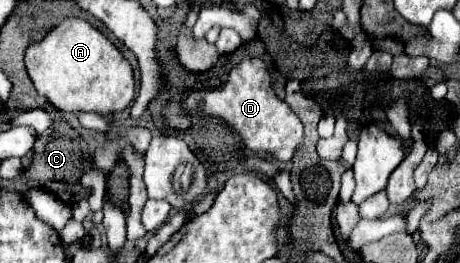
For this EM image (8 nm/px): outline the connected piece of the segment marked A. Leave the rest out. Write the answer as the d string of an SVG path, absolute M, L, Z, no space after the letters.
M67 16L41 42L33 42L25 52L25 66L35 90L63 112L121 112L133 100L135 82L129 62L109 38L83 18Z

